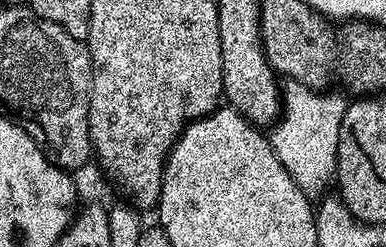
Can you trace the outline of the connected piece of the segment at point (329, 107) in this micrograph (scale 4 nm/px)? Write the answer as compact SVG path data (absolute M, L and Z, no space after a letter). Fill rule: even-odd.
M288 79L281 88L281 115L269 132L271 148L281 166L289 170L293 182L302 192L322 193L327 183L332 183L337 162L337 146L341 134L341 118L349 103L346 95L338 96L331 90L316 90L308 84Z

